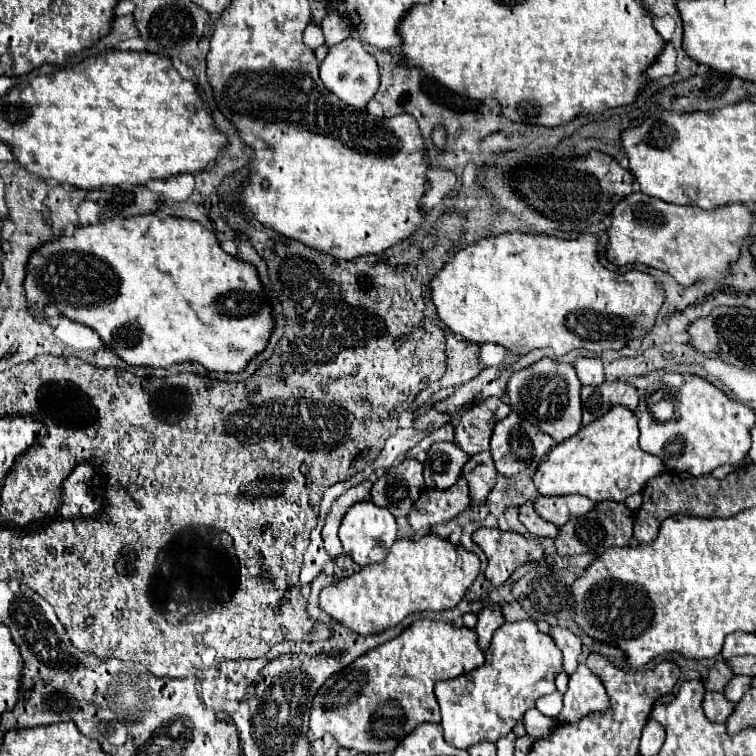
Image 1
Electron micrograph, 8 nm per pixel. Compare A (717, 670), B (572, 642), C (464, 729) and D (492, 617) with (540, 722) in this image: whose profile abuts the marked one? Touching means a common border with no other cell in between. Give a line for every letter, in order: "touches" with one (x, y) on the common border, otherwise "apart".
A: apart
B: apart
C: touches (525, 710)
D: apart

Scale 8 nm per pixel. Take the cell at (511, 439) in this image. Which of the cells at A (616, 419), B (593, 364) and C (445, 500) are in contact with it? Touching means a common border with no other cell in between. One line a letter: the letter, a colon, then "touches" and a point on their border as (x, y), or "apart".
A: touches (547, 454)
B: apart
C: apart

